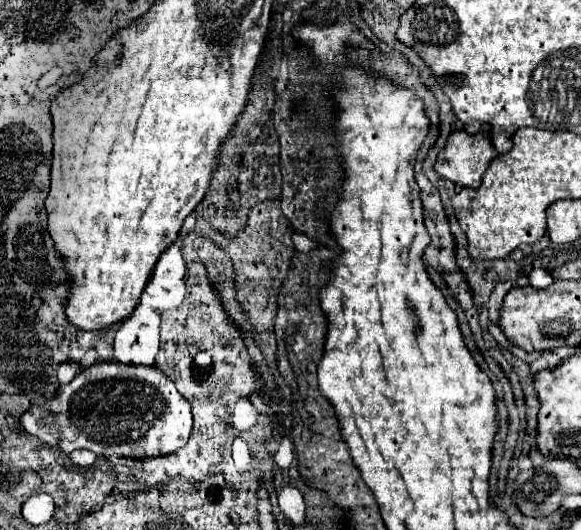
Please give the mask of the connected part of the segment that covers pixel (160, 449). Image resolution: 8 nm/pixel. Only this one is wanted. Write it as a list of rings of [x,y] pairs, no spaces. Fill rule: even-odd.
[[[104,362],[96,368],[80,370],[72,382],[60,388],[60,396],[44,400],[38,406],[32,406],[20,418],[24,430],[32,436],[38,436],[42,442],[60,448],[70,454],[72,450],[86,448],[92,450],[98,458],[122,460],[122,458],[154,458],[172,454],[182,448],[192,432],[192,412],[186,398],[176,390],[174,382],[160,374],[154,366],[126,366],[120,362]],[[52,412],[52,418],[46,414]]]

